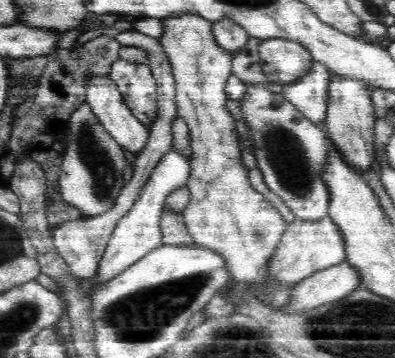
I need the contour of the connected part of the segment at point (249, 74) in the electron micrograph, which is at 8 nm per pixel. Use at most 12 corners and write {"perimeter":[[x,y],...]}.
{"perimeter":[[251,37],[233,56],[231,72],[243,83],[270,83],[260,65],[262,38]]}

